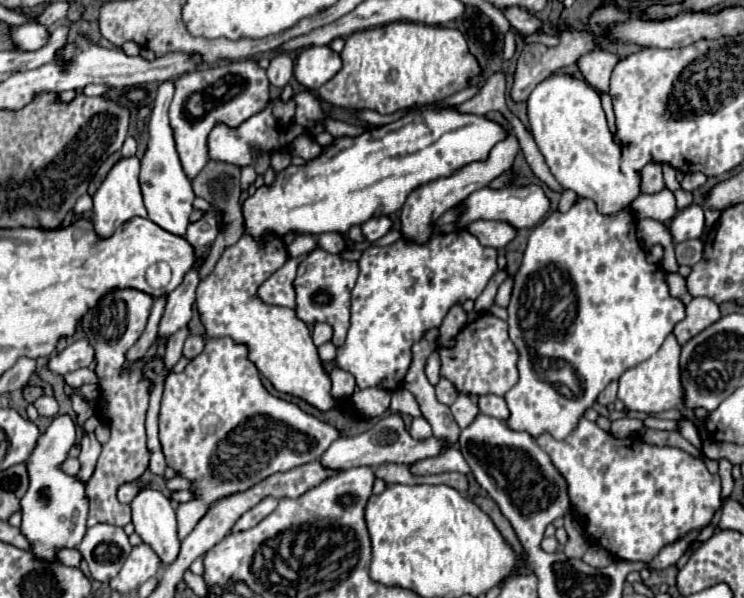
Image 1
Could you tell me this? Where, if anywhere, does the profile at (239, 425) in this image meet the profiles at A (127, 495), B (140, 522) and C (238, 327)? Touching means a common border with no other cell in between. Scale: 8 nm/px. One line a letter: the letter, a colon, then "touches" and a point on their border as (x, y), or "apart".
A: apart
B: touches (176, 524)
C: touches (243, 344)

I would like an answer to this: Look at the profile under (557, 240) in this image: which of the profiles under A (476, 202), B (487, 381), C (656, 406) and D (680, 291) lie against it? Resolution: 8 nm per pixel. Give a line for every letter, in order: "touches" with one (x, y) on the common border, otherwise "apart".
A: touches (541, 219)
B: touches (517, 359)
C: touches (646, 358)
D: touches (669, 291)

